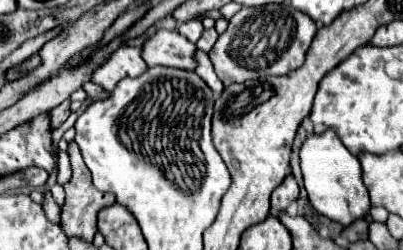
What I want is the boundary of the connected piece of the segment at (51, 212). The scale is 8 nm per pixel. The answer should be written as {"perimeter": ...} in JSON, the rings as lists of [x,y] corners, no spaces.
{"perimeter":[[[50,192],[44,193],[45,200],[42,204],[47,218],[55,224],[59,224],[61,218],[61,209],[55,203]]]}

